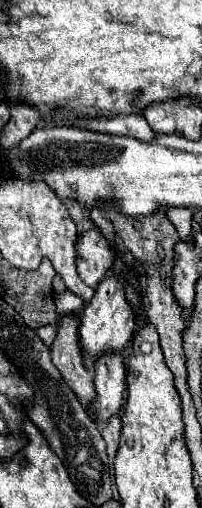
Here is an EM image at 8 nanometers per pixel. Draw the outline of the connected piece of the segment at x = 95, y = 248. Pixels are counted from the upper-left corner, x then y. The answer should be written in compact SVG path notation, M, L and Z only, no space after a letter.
M90 229L78 235L76 247L76 271L78 277L96 287L114 263L114 253L98 229Z

